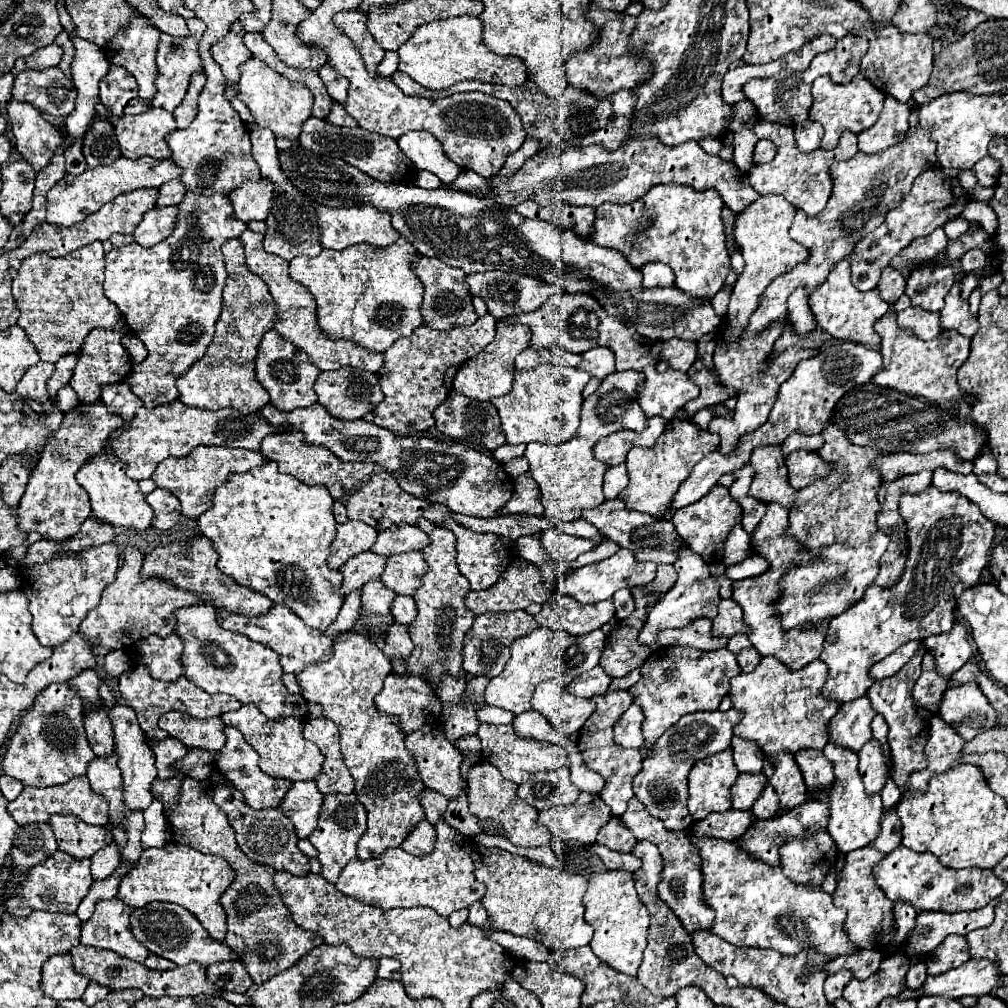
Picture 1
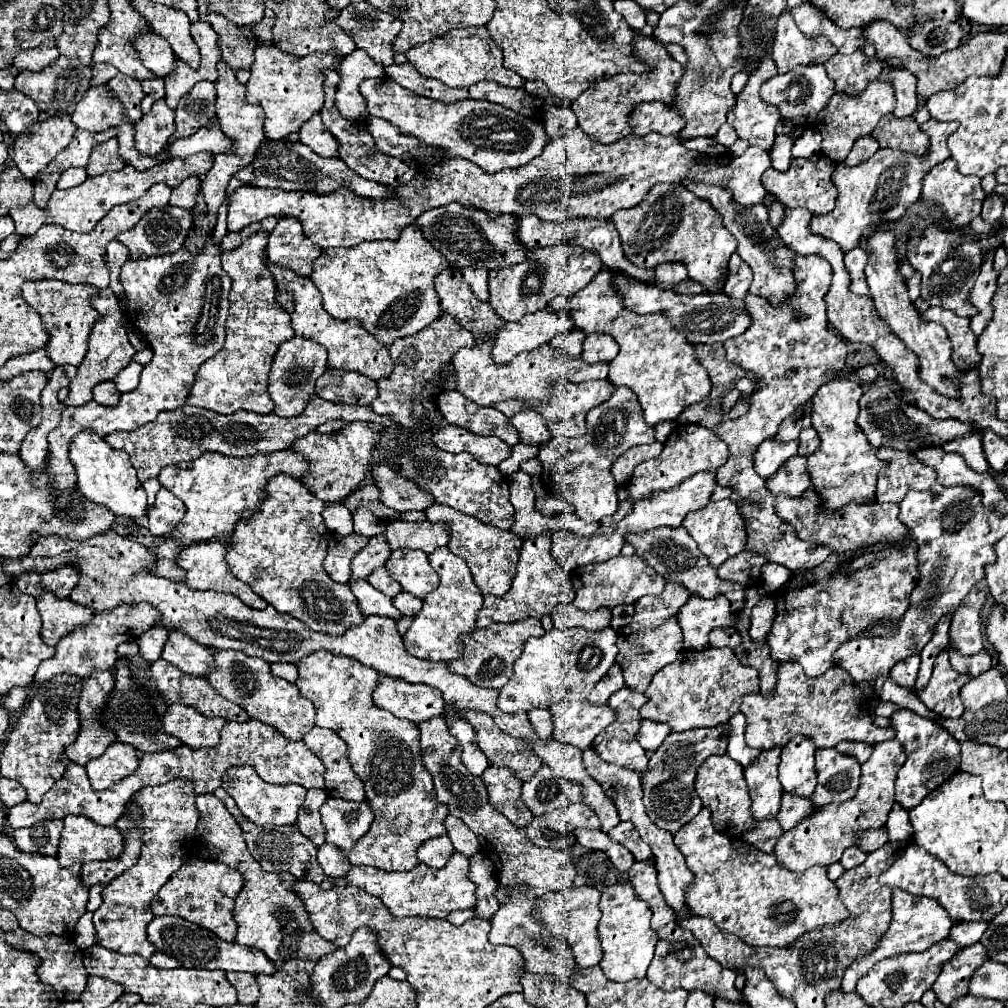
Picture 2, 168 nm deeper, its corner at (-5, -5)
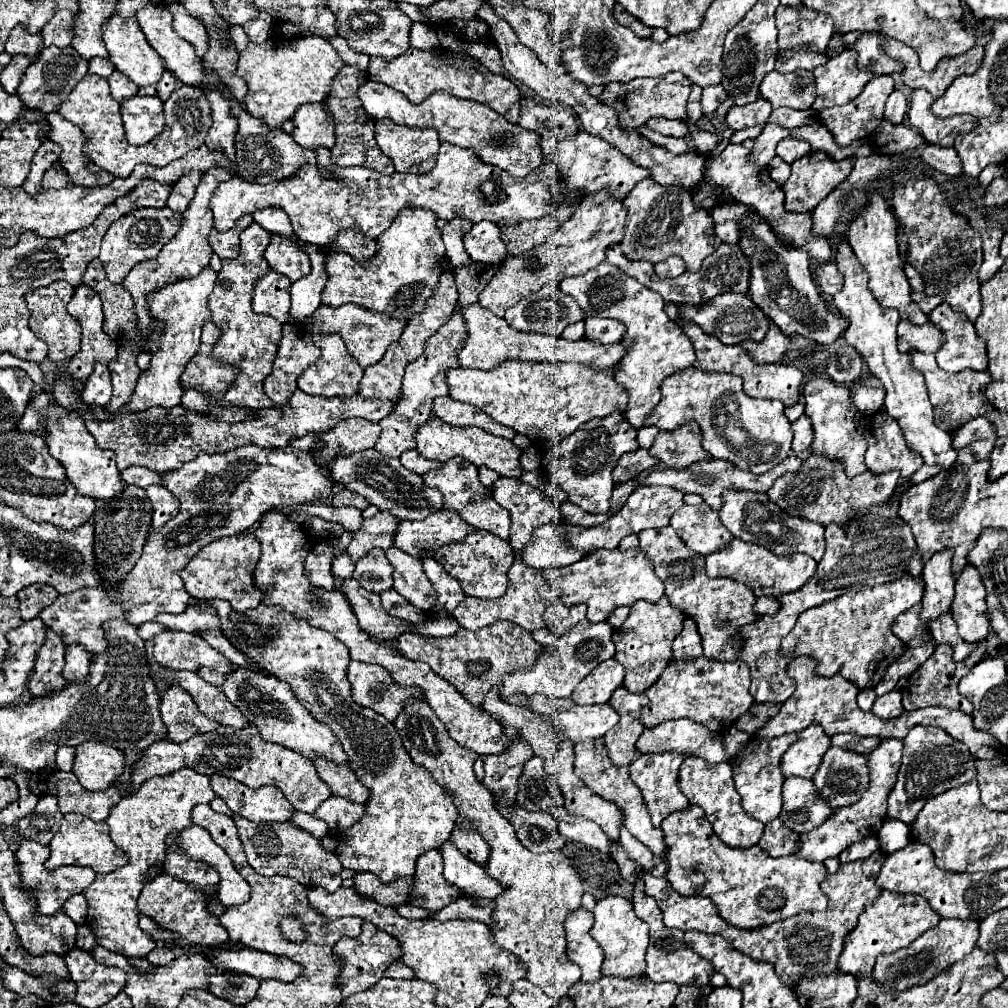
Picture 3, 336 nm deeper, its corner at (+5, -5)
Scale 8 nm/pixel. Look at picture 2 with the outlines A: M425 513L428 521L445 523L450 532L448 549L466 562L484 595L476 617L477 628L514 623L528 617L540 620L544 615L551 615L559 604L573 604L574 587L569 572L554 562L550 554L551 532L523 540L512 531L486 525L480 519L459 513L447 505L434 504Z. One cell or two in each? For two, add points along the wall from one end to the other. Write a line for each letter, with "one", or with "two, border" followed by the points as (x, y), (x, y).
A: two, border (523, 540), (509, 589), (501, 596), (484, 596)

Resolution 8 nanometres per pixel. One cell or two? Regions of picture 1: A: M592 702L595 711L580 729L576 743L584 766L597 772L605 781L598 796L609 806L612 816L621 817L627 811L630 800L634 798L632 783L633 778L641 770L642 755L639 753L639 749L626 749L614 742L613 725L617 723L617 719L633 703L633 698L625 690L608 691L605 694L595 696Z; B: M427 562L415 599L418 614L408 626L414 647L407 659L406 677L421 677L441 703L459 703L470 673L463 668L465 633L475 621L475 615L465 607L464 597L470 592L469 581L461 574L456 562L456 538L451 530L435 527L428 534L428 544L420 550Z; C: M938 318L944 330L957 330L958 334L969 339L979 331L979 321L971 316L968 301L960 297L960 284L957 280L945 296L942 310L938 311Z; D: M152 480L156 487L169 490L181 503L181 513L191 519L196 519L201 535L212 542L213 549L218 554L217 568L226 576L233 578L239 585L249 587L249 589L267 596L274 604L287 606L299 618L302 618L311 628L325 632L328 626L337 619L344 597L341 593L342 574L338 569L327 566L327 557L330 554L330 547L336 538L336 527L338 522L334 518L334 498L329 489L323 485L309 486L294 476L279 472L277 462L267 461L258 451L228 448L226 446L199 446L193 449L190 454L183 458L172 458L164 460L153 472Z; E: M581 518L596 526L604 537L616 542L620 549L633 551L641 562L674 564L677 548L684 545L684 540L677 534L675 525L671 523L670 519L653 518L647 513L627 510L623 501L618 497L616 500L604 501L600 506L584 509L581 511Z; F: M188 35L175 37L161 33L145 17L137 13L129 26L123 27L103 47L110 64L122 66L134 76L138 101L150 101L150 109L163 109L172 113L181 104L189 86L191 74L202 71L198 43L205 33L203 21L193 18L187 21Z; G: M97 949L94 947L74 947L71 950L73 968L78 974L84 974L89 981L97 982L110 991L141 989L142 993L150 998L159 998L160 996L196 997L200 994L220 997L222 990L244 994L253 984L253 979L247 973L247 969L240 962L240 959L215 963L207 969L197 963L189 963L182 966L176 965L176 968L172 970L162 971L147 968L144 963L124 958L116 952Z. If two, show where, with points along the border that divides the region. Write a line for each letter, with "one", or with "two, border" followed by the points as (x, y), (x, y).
A: one
B: two, border (467, 679), (460, 676), (446, 677), (441, 682), (437, 696)
C: one
D: two, border (268, 461), (246, 471), (231, 472), (214, 490), (211, 503), (197, 519)
E: one
F: two, border (161, 33), (155, 54), (156, 92), (150, 100)
G: two, border (206, 969), (205, 976), (220, 990)

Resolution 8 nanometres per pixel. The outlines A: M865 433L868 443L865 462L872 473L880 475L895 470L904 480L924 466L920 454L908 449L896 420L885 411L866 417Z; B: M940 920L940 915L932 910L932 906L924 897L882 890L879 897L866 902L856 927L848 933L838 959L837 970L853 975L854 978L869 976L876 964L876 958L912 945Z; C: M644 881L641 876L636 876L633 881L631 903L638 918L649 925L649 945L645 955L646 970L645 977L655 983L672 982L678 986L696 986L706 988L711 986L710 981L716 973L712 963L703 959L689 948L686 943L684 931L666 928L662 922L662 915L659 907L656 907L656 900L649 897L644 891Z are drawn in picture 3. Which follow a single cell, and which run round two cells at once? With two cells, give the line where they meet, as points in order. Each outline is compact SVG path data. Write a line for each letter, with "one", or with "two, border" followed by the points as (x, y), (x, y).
A: one
B: one
C: one

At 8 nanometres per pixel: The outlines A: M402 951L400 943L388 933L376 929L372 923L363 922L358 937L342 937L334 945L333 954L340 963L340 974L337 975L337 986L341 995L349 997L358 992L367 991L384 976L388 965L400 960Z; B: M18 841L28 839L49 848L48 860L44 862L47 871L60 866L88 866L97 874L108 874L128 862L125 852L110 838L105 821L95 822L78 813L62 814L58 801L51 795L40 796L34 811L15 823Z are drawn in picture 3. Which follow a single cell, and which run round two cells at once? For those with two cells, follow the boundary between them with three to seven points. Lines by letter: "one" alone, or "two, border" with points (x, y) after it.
A: one
B: two, border (63, 814), (58, 829), (51, 837), (48, 846)

